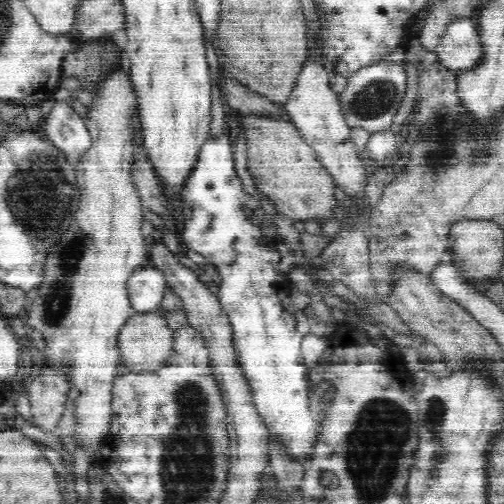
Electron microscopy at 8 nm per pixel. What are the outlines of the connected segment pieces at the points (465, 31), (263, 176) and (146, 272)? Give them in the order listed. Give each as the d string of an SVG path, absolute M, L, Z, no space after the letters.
M476 16L455 20L448 25L435 50L440 64L456 76L476 71L488 59L488 48L479 26Z
M234 113L232 124L243 123L247 134L247 162L253 184L268 194L275 208L288 219L307 224L324 220L333 221L330 216L338 210L338 200L334 196L338 186L336 179L328 173L314 149L305 141L297 126L290 121L262 116L242 116Z
M149 263L139 267L130 276L129 290L130 301L137 313L161 308L162 300L166 300L169 294L174 294L173 285L169 284L168 272Z

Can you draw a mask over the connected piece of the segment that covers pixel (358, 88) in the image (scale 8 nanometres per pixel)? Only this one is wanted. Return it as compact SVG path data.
M390 62L376 63L354 71L346 80L344 90L338 95L340 113L346 125L362 128L369 133L390 128L392 120L406 92L406 71L404 67Z

